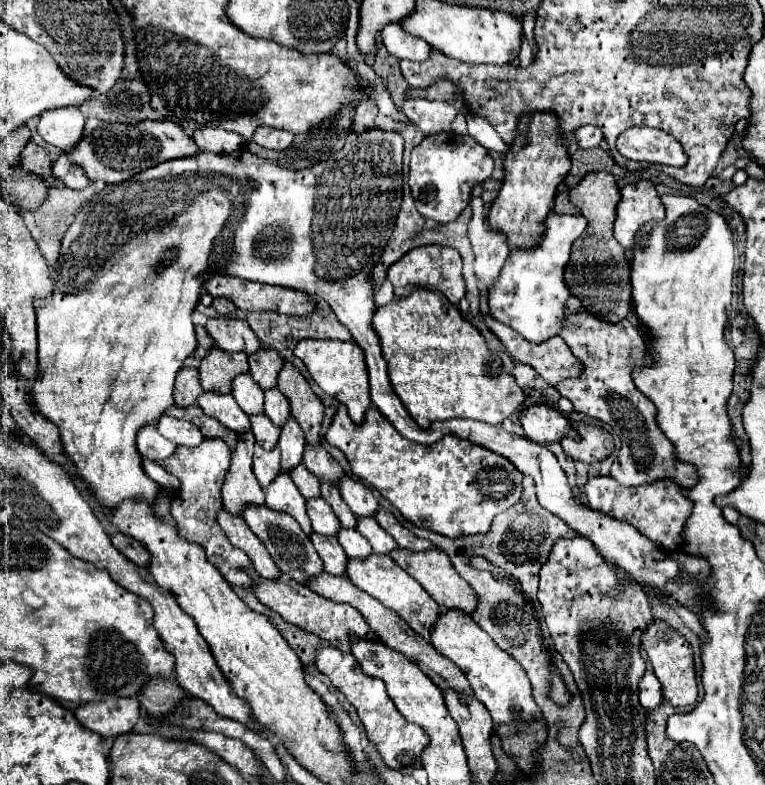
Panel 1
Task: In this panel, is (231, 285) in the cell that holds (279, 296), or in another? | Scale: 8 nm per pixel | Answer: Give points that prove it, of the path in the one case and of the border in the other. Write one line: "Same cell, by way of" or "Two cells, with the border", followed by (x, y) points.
Same cell, by way of (250, 294)

